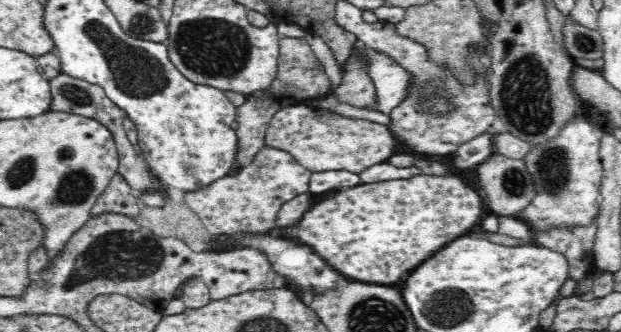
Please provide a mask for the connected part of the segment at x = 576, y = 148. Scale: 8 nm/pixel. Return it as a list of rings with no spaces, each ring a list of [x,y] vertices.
[[[583,113],[569,121],[555,137],[532,145],[524,162],[536,191],[529,205],[520,211],[532,227],[547,231],[551,227],[587,227],[600,212],[600,185],[604,174],[600,162],[600,141],[604,129]]]

